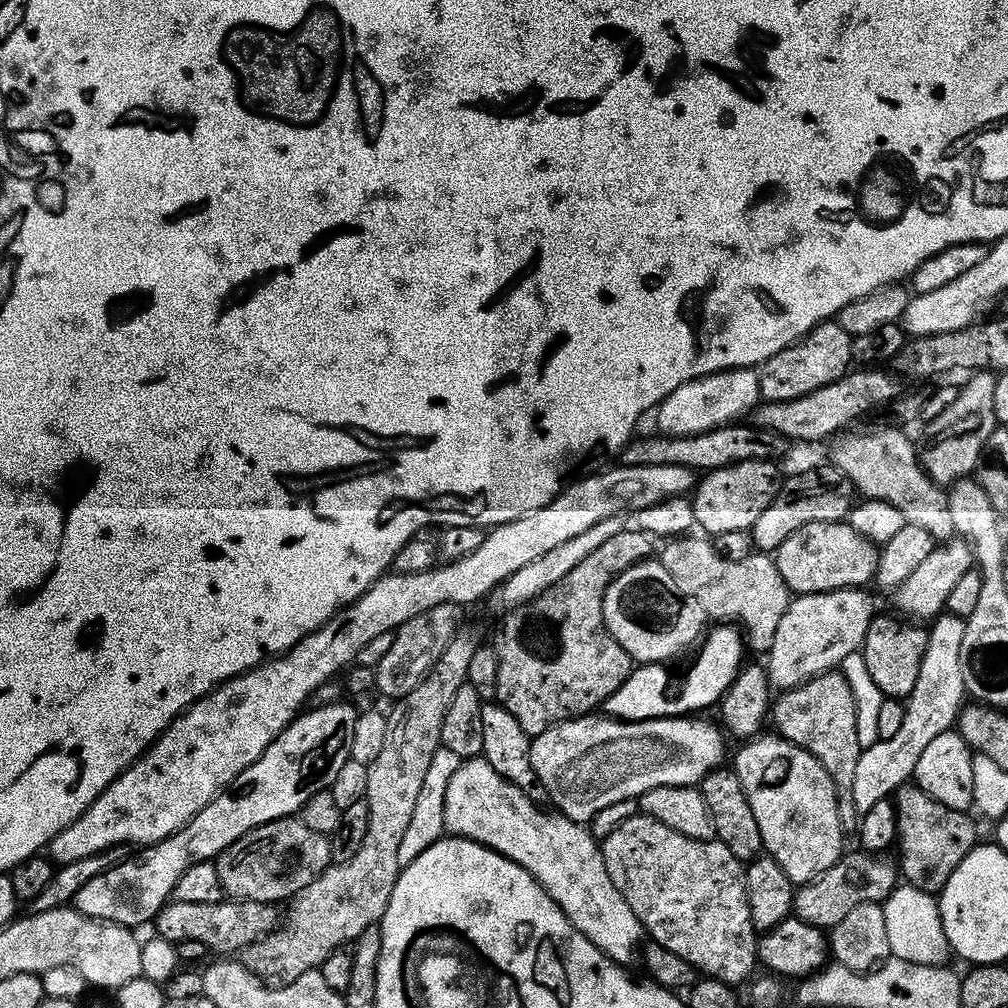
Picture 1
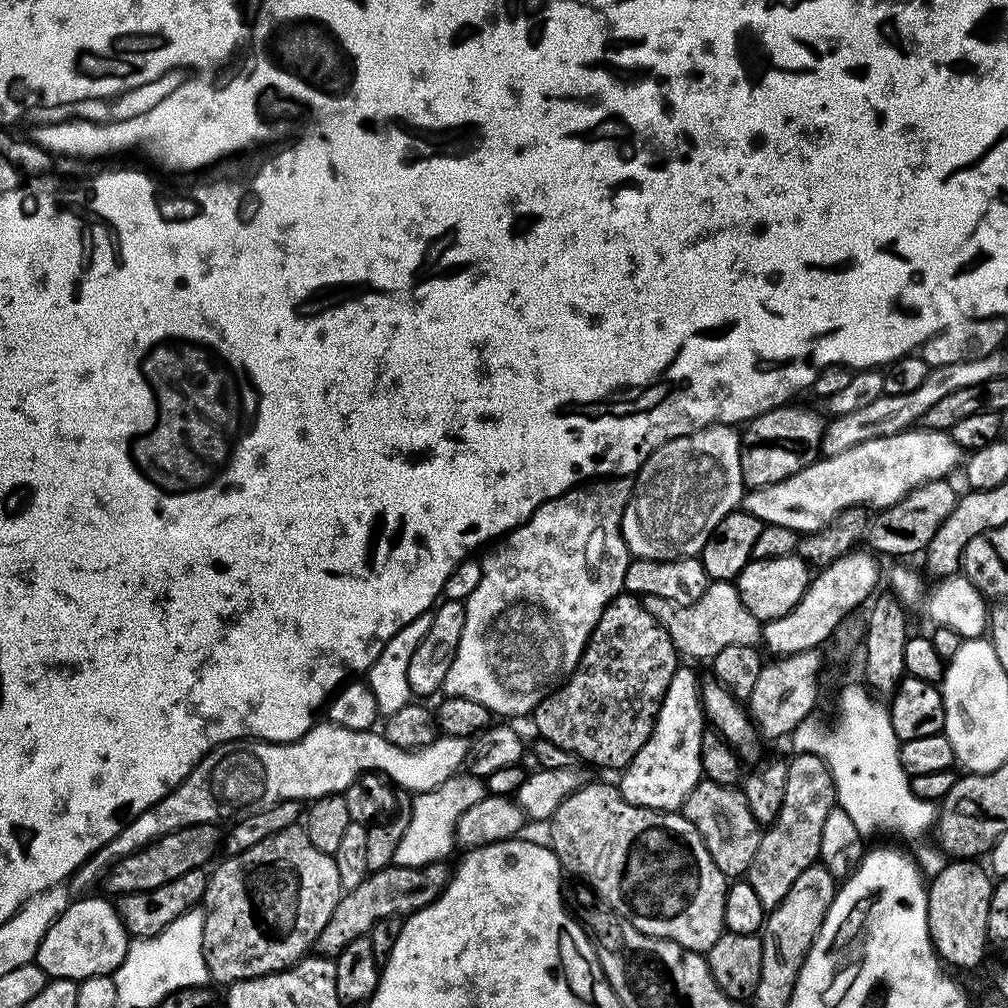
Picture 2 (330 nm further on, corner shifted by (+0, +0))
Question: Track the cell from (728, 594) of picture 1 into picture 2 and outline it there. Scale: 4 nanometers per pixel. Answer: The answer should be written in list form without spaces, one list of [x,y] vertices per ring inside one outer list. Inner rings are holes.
[[[713,580],[706,594],[693,604],[675,604],[657,596],[643,597],[643,604],[664,627],[666,634],[674,642],[681,657],[693,656],[696,660],[711,661],[713,657],[728,646],[756,646],[762,640],[762,622],[742,606],[735,583],[726,580]]]

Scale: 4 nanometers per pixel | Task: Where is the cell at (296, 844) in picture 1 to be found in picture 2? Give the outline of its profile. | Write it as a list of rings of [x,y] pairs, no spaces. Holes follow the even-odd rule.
[[[293,826],[270,838],[262,838],[258,846],[250,846],[250,850],[228,856],[218,864],[211,869],[202,901],[202,950],[209,977],[227,986],[246,978],[281,972],[305,959],[313,951],[318,934],[322,934],[322,926],[330,922],[330,914],[334,914],[334,906],[338,906],[342,895],[336,857],[327,856],[318,846],[313,846],[303,827]]]

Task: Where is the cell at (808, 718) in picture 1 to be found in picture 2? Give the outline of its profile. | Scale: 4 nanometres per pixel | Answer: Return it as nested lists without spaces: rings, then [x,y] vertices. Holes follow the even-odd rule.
[[[797,751],[795,755],[787,761],[781,809],[776,820],[763,829],[758,854],[754,854],[754,862],[750,862],[746,873],[746,883],[754,886],[754,894],[758,894],[758,902],[766,910],[776,908],[797,881],[798,874],[819,861],[826,816],[838,804],[836,783],[826,761],[812,752]],[[788,844],[794,846],[794,852],[786,852]]]

